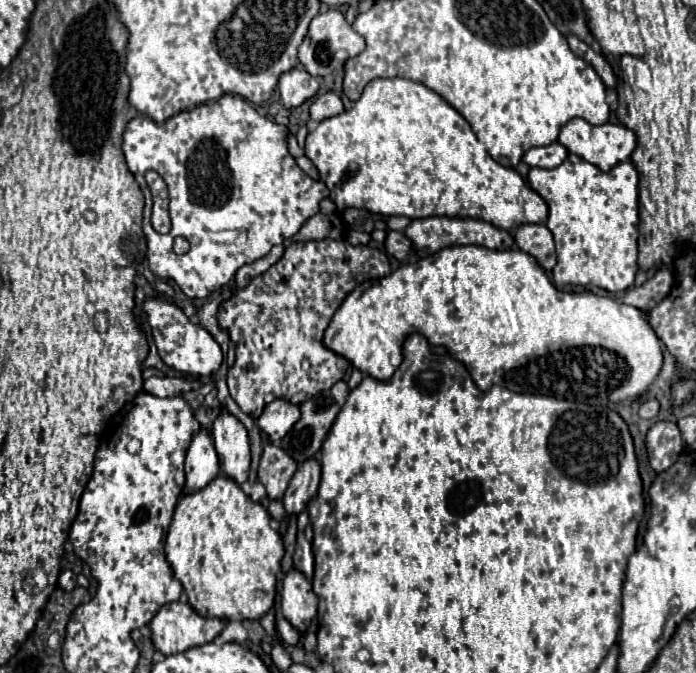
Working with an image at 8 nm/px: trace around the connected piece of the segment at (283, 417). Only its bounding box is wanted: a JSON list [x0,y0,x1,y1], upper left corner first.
[258,398,300,444]

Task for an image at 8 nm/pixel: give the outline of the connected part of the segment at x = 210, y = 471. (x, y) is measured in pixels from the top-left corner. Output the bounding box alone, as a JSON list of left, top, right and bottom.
[184,428,220,492]

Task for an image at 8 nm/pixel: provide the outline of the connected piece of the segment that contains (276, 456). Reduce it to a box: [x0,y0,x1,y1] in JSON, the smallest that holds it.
[258,442,294,500]

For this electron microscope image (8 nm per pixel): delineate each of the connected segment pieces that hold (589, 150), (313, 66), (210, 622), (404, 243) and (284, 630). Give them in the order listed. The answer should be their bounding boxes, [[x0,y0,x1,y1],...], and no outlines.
[[558,118,636,170],[298,10,366,78],[150,602,226,656],[386,232,414,262],[276,618,300,646]]

